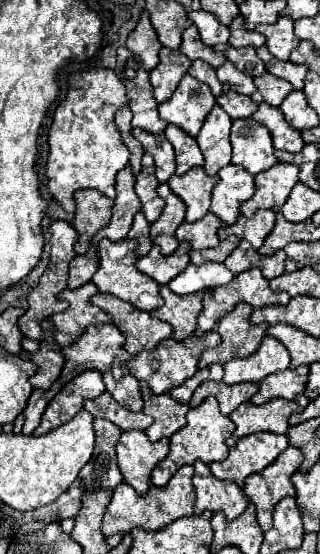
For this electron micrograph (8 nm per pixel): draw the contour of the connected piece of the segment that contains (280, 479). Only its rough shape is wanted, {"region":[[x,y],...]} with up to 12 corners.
{"region":[[288,446],[268,468],[246,478],[244,496],[264,532],[274,506],[296,490],[302,452]]}

